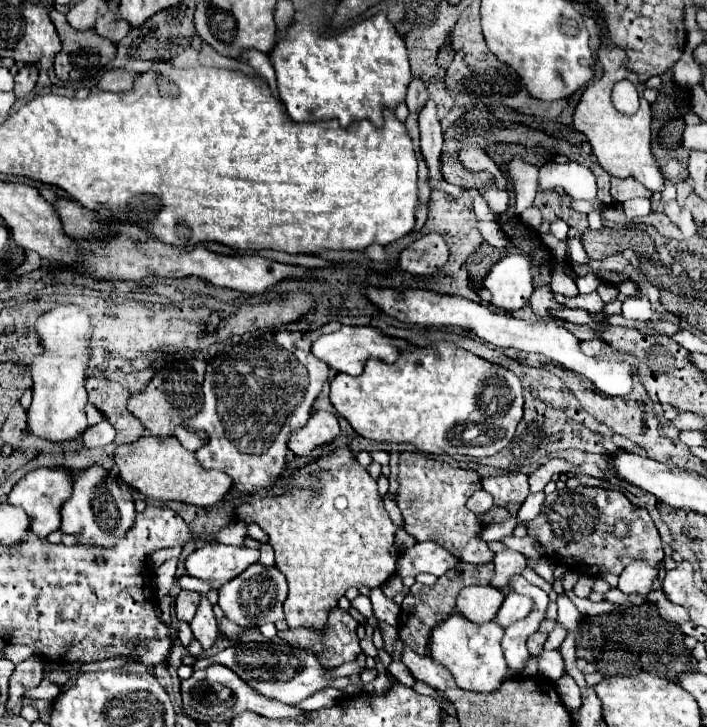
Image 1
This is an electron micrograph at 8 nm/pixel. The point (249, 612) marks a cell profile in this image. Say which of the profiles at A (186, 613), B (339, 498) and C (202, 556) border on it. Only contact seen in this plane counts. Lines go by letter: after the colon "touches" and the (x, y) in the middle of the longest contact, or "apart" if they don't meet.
A: apart
B: touches (288, 589)
C: touches (237, 575)

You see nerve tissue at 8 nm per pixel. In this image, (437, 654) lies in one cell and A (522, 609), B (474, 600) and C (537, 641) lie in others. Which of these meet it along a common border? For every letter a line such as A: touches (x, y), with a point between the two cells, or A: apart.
A: touches (499, 624)
B: touches (471, 620)
C: apart

